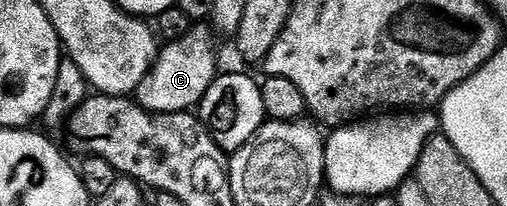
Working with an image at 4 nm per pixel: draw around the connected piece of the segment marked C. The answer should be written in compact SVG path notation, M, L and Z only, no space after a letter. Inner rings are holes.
M193 26L186 38L169 40L159 49L155 63L136 87L134 99L146 112L157 116L175 112L192 112L215 82L216 40L213 29L208 26ZM213 36L213 37L212 37Z

